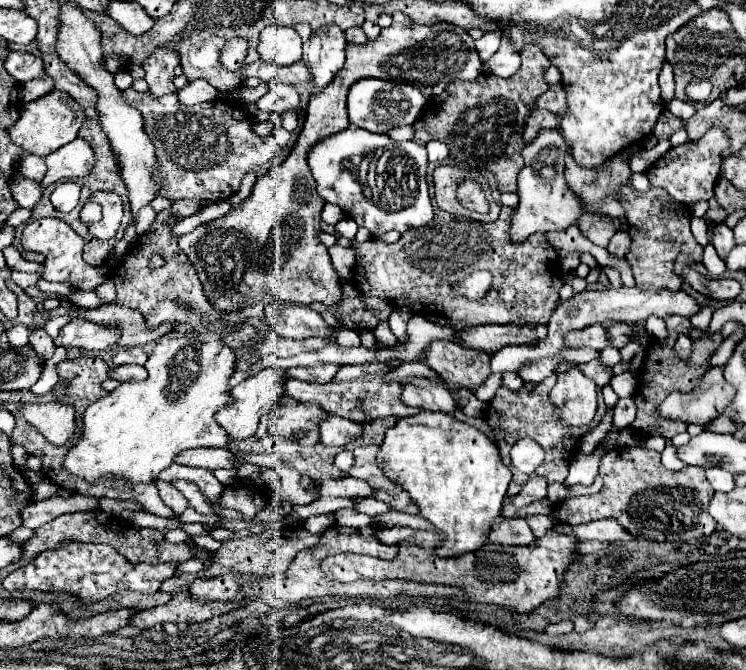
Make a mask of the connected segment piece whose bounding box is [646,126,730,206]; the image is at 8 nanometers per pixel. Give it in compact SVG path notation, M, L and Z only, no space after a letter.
M712 126L700 140L696 142L684 142L672 150L668 150L658 162L650 166L646 172L652 186L664 188L674 200L680 204L694 204L698 200L710 200L714 196L714 186L720 178L720 166L722 166L722 150L730 146L728 132L722 126Z

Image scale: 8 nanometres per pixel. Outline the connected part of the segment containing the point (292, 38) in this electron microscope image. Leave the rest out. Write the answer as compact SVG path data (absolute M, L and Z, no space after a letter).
M272 24L260 36L258 54L270 64L294 64L302 58L302 40L294 28Z

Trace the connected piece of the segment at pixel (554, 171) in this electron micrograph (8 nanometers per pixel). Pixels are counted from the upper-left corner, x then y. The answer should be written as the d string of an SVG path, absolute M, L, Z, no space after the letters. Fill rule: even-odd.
M542 128L538 136L522 148L524 166L518 174L518 208L514 210L510 236L514 242L526 240L534 232L564 230L586 212L584 204L572 194L564 180L564 160L568 154L568 144L564 142L558 128Z

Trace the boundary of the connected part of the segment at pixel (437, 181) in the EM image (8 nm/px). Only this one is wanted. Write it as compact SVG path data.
M438 166L434 168L434 190L436 190L436 204L440 210L464 216L472 220L487 223L493 222L492 216L489 219L489 211L486 214L480 214L466 210L460 200L458 200L458 184L462 180L462 174L454 166Z

